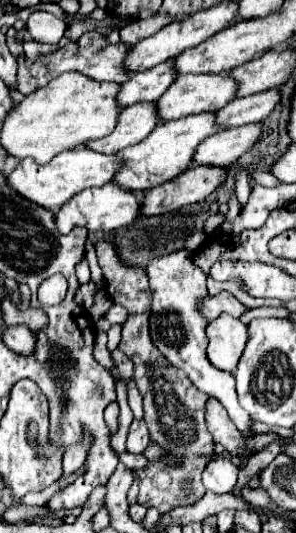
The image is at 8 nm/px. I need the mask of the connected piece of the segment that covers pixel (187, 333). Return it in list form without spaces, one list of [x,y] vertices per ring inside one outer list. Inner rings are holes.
[[[179,249],[169,255],[157,257],[157,259],[149,261],[147,275],[149,275],[149,283],[151,283],[151,293],[153,293],[153,305],[151,305],[151,317],[149,317],[153,343],[157,345],[157,349],[165,355],[165,359],[173,367],[187,373],[187,377],[193,381],[193,385],[199,391],[203,391],[209,397],[215,397],[227,409],[227,413],[229,413],[231,421],[237,425],[237,429],[247,435],[251,431],[251,427],[249,427],[251,417],[245,413],[245,409],[237,401],[233,375],[215,369],[205,355],[207,319],[199,315],[197,301],[207,295],[207,287],[205,287],[205,273],[197,265],[193,265],[193,253]]]

